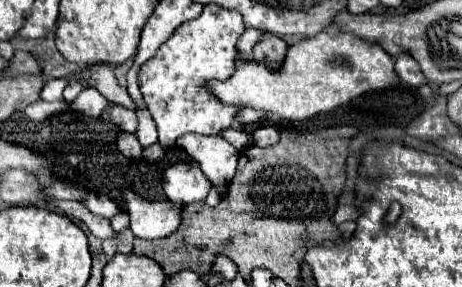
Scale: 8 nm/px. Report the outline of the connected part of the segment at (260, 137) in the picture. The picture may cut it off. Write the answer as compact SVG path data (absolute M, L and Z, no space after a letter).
M261 127L253 133L253 141L259 147L269 147L279 141L279 129L277 127Z

